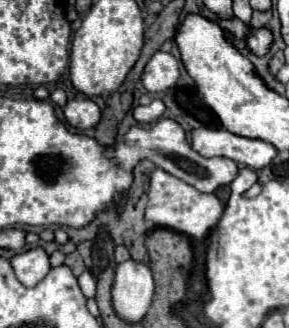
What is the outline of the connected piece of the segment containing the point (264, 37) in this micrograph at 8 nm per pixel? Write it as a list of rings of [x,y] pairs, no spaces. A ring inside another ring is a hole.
[[[265,28],[249,30],[249,48],[251,48],[255,54],[259,54],[259,56],[263,56],[263,54],[269,50],[271,40],[273,40],[273,38],[271,38],[271,32],[265,30]]]

